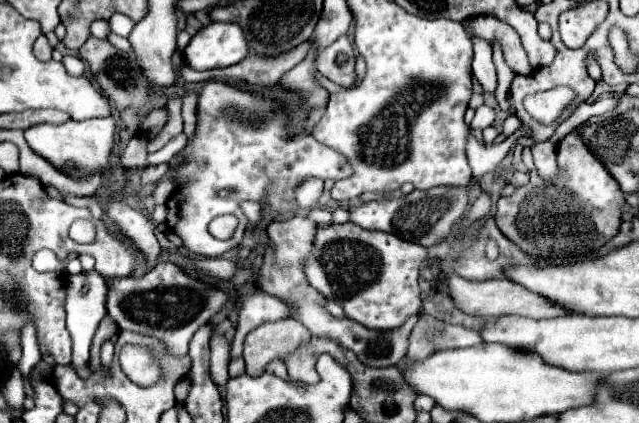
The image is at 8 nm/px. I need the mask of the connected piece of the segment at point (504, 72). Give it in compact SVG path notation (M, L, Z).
M493 40L493 62L497 66L497 78L499 78L499 84L497 84L497 90L495 90L495 98L497 98L497 102L499 102L499 106L503 110L509 110L511 104L507 100L507 92L509 92L509 86L511 86L511 82L515 78L515 72L505 64L501 46L495 40Z

